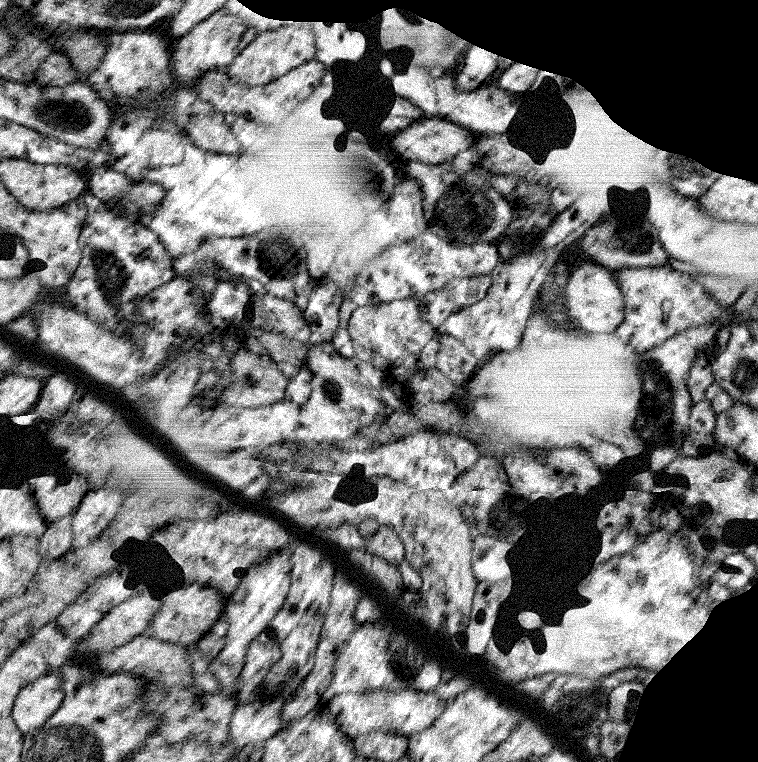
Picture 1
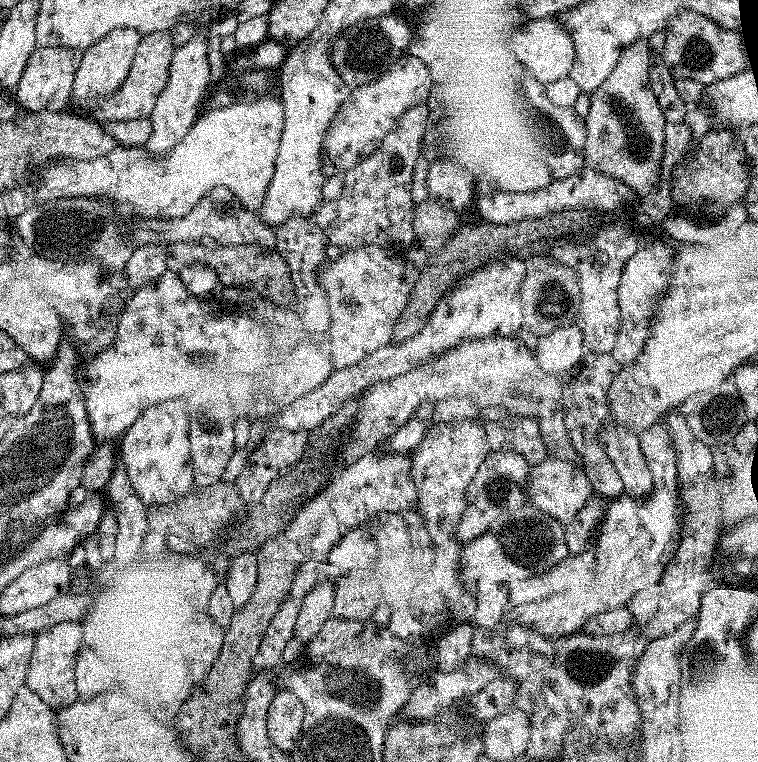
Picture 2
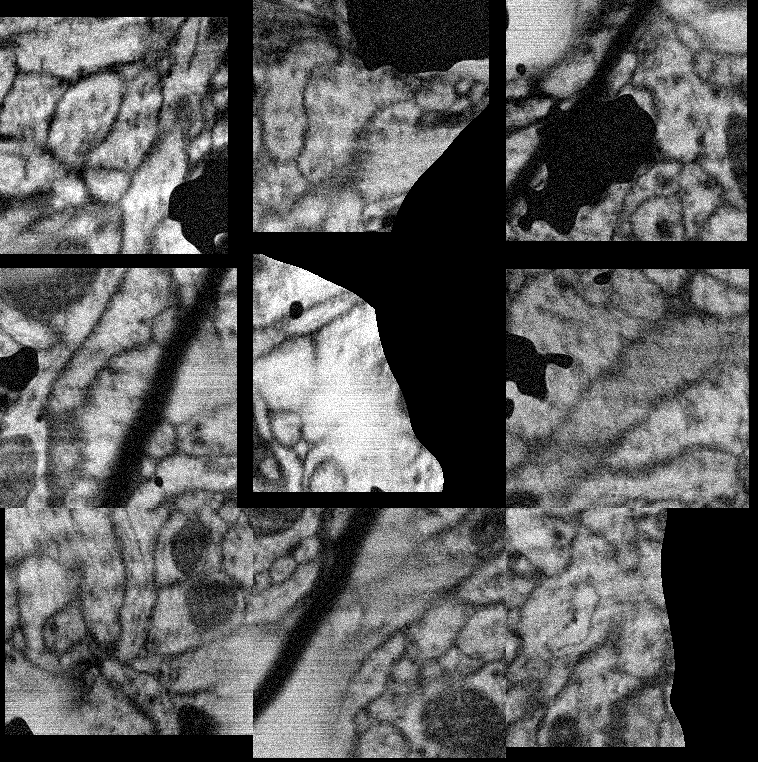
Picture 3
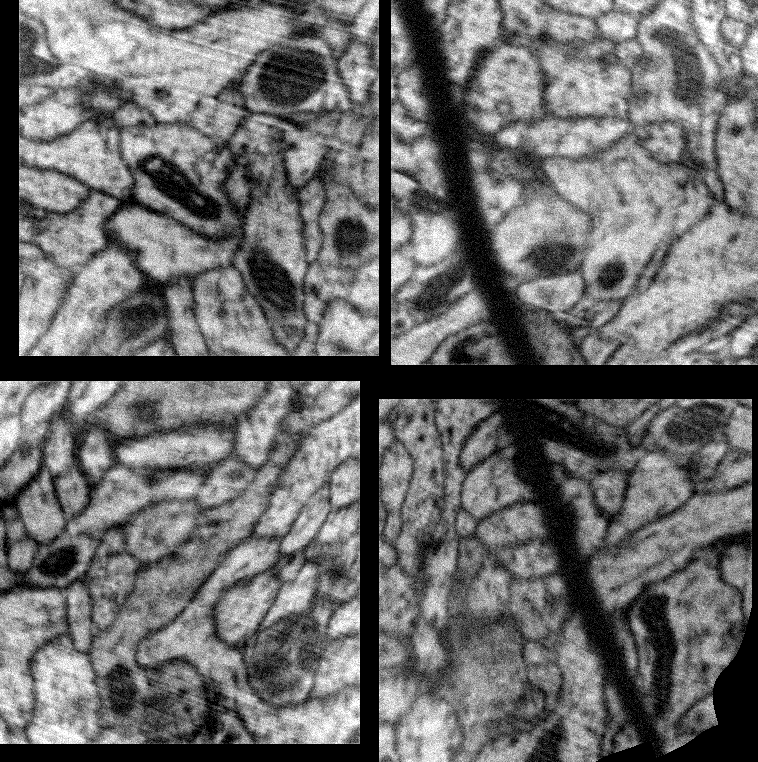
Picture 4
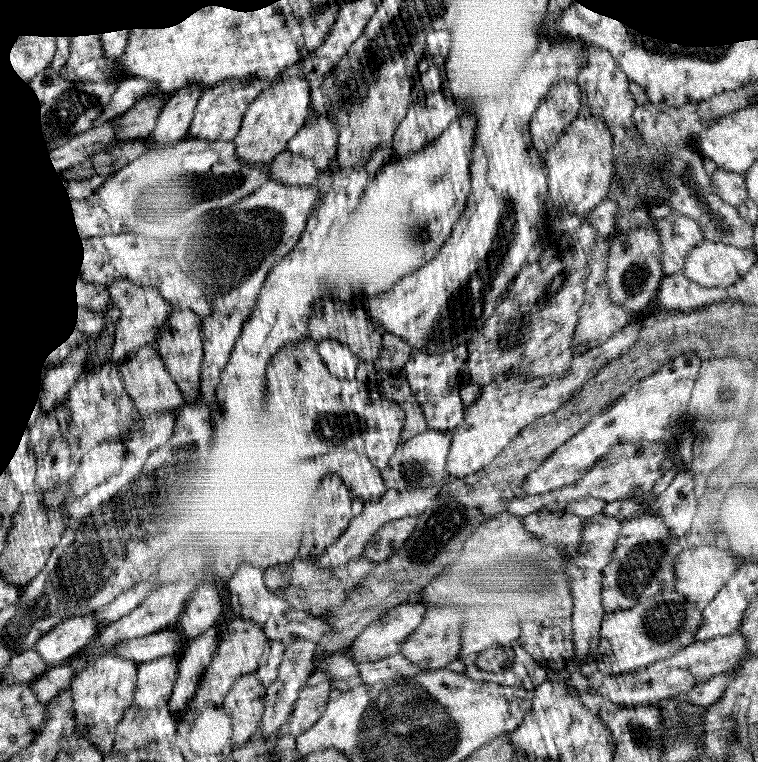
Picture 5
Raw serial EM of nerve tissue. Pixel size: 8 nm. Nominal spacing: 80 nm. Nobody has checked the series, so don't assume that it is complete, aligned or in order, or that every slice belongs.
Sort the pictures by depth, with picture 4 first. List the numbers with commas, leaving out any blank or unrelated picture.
4, 1, 2, 3, 5

